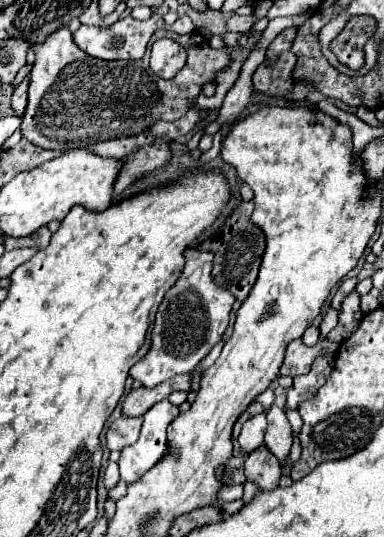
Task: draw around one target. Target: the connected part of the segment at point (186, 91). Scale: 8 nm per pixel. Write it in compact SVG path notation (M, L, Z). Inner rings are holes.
M67 27L51 33L45 43L35 45L35 65L29 75L29 103L25 109L25 115L21 119L21 133L31 143L43 149L79 149L87 145L95 145L99 141L119 139L119 137L131 137L141 131L145 131L149 125L157 121L177 121L185 115L185 109L195 105L201 85L205 81L213 81L213 75L229 65L229 57L225 51L215 51L209 47L209 41L199 33L179 35L175 37L181 45L185 43L187 63L185 67L173 77L173 79L159 79L151 67L149 67L149 53L139 61L103 61L95 59L87 53L83 53L71 37L71 31Z

